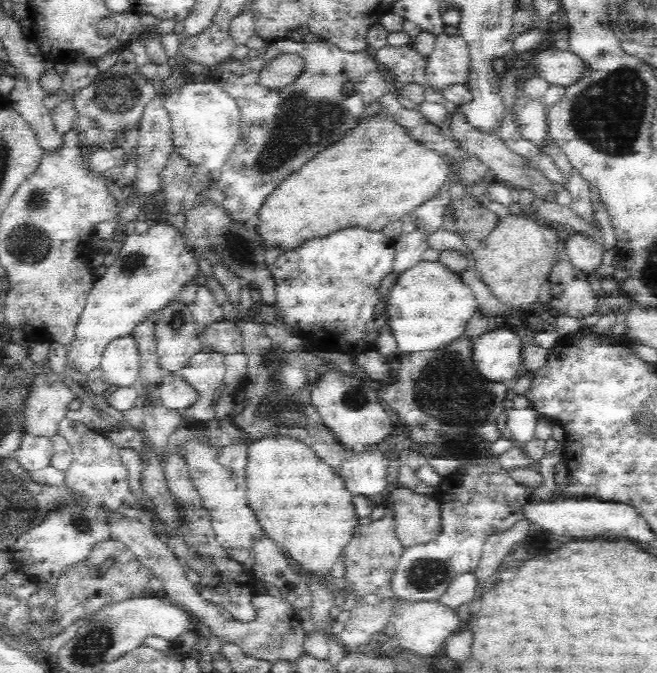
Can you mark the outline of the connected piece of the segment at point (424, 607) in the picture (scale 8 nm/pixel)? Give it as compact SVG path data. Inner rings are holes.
M438 601L406 602L402 604L394 616L391 633L395 642L404 650L414 652L418 656L434 656L443 648L449 636L457 633L460 628L460 617L456 611L440 604Z

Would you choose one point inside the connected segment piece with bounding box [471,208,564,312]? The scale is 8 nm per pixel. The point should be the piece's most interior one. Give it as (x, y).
(517, 257)

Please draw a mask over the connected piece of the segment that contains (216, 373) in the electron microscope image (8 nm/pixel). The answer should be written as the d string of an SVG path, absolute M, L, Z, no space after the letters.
M203 351L192 356L188 364L179 370L184 382L197 394L194 404L184 409L184 416L190 416L192 421L204 423L214 418L212 395L224 382L225 360L224 354Z

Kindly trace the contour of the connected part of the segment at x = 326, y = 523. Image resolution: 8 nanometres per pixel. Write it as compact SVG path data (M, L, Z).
M264 436L260 440L252 440L248 450L248 466L246 466L247 496L250 507L254 506L254 514L260 522L262 530L278 542L288 554L288 561L304 577L329 578L334 564L344 552L346 544L354 534L354 526L359 518L354 510L353 494L348 491L340 474L334 472L328 464L320 462L310 446L286 436Z

